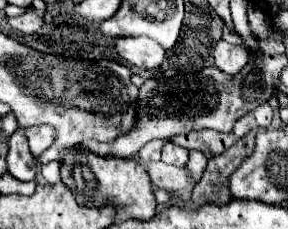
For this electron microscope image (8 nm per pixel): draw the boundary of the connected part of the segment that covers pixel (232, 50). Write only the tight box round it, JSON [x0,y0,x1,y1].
[215,41,249,73]

